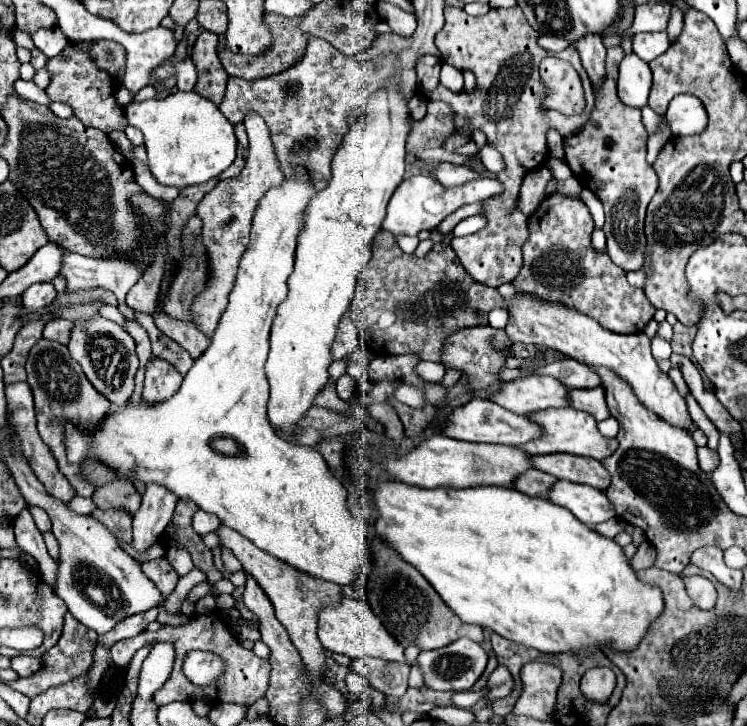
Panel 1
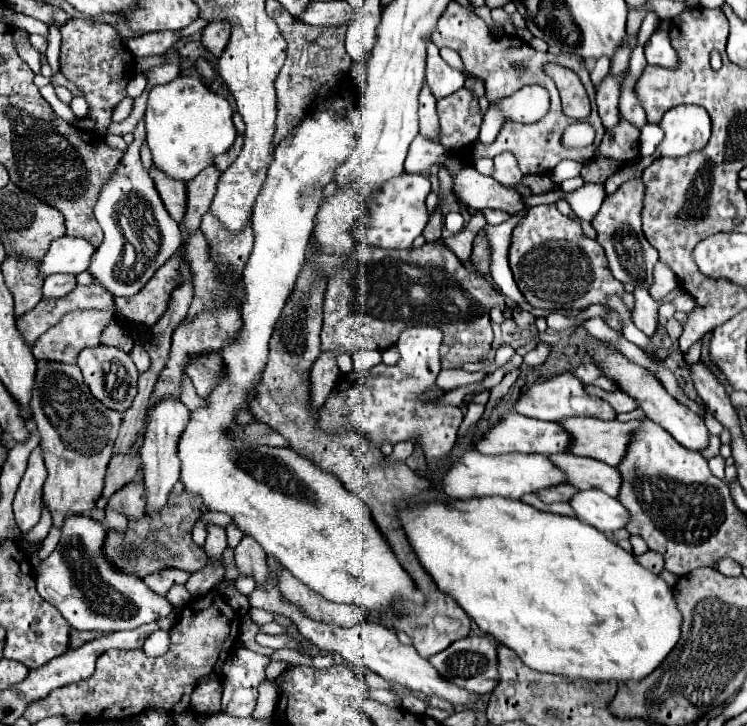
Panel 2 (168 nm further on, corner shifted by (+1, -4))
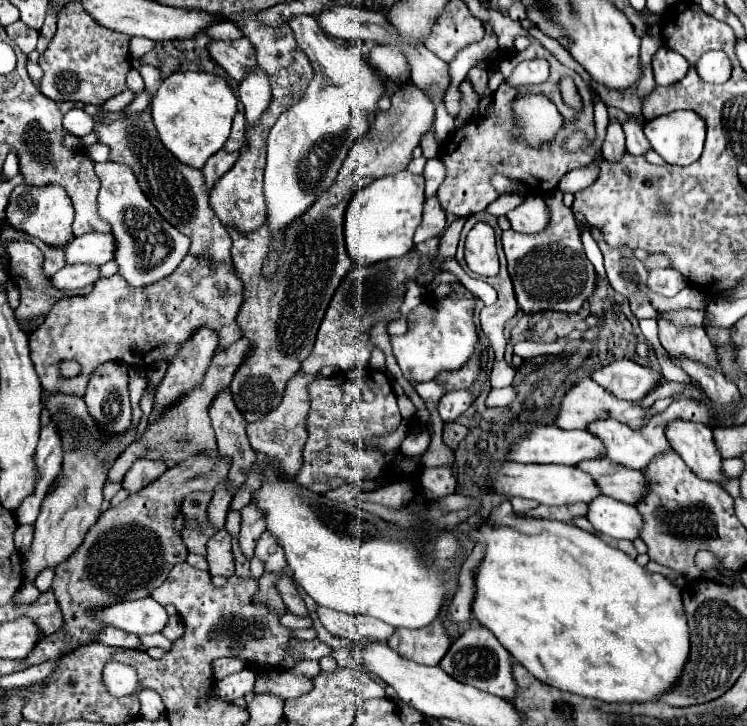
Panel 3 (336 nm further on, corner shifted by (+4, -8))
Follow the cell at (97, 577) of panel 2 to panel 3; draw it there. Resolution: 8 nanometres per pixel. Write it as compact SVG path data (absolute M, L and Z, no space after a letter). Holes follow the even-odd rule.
M145 597L137 601L103 607L103 611L99 611L99 619L103 619L105 625L119 627L127 633L149 635L149 633L161 633L163 627L167 625L169 615L163 605L159 605L151 597Z

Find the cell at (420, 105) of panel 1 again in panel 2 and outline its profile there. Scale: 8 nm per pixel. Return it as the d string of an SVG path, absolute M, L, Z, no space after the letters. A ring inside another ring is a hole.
M418 134L418 137L412 141L406 157L406 173L424 173L432 165L440 165L446 159L448 159L448 151L440 143L430 141L424 135Z

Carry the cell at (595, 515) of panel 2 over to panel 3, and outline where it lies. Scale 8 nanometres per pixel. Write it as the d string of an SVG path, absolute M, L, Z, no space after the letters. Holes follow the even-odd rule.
M601 495L595 503L589 503L587 517L599 535L611 539L639 539L643 527L643 517L635 507L619 503L607 495Z

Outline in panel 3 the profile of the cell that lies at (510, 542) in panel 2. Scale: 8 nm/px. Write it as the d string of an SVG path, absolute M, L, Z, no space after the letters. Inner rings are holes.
M503 501L499 507L493 509L489 523L479 525L477 529L471 531L471 539L475 543L485 543L485 559L479 565L475 573L475 601L473 601L473 613L477 621L491 629L495 637L501 641L501 645L527 669L531 671L539 681L557 687L561 691L569 691L575 695L583 697L593 697L599 701L607 703L647 703L647 701L657 701L661 695L671 691L679 677L683 675L689 649L691 649L691 639L689 639L689 625L681 601L681 589L673 585L667 577L659 573L649 573L645 567L637 565L635 559L627 557L623 551L613 549L607 545L599 535L587 533L575 525L559 523L559 521L545 521L545 519L523 519L513 513L513 507L509 501Z

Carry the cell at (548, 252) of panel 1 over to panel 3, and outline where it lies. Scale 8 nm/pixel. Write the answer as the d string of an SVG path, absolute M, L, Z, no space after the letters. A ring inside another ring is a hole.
M559 189L553 191L547 197L547 205L551 209L551 223L547 229L535 235L523 235L513 229L503 231L503 251L523 313L543 313L553 309L561 313L573 313L579 311L581 303L585 303L593 293L595 269L585 257L573 211L563 205L563 193Z

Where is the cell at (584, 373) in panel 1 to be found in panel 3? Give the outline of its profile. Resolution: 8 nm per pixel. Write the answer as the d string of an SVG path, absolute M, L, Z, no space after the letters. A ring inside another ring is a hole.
M615 359L613 363L591 373L591 379L613 391L613 395L619 395L619 399L631 401L643 399L651 389L663 383L663 377L657 371L631 359Z

